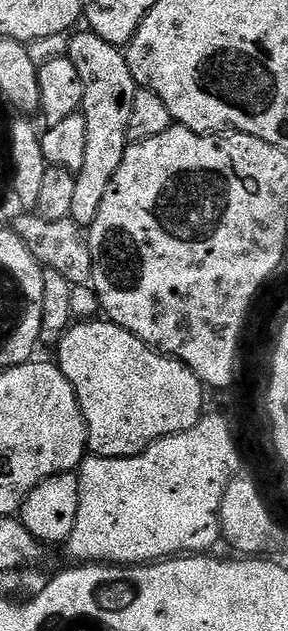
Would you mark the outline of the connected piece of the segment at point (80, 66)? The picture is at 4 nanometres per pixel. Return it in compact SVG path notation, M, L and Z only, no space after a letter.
M89 31L75 32L70 37L70 61L76 67L82 84L81 115L88 127L88 140L84 142L84 167L76 175L76 188L72 195L72 211L70 220L83 227L96 219L96 211L100 211L100 199L104 199L104 191L108 191L108 183L112 183L112 175L124 163L124 155L128 148L126 132L128 131L128 118L132 115L132 99L136 99L139 85L132 79L132 71L126 62L126 54L119 46L100 39L100 35Z

